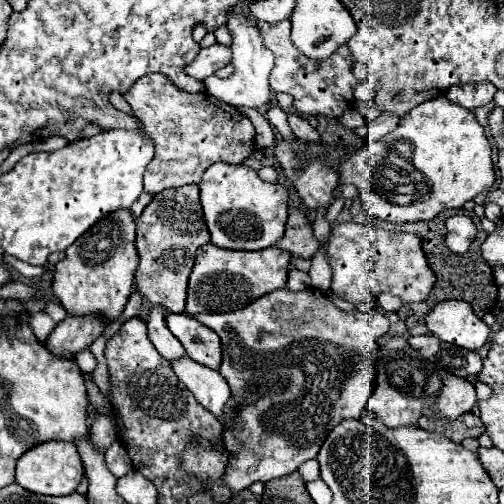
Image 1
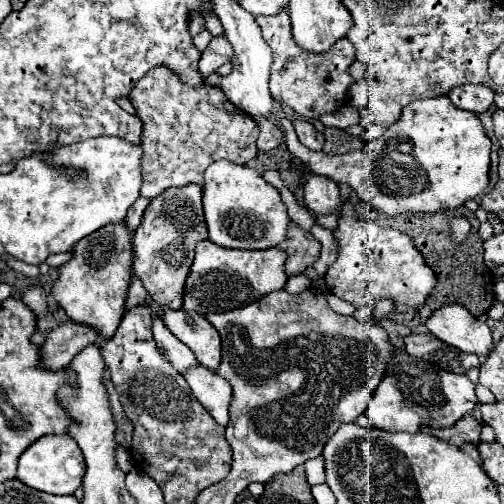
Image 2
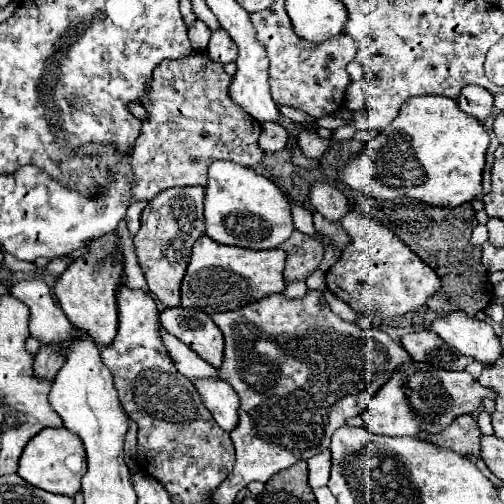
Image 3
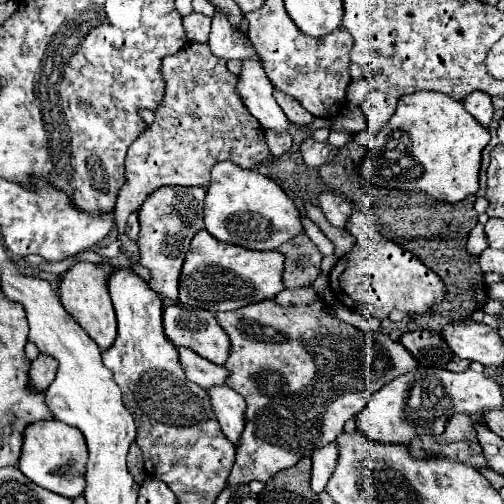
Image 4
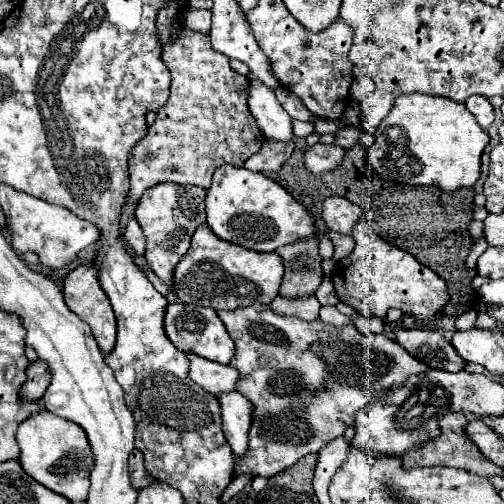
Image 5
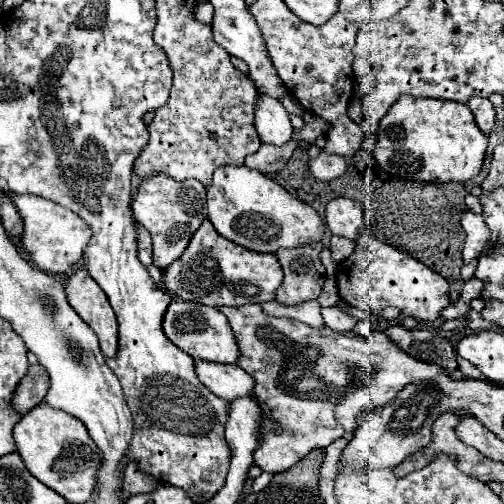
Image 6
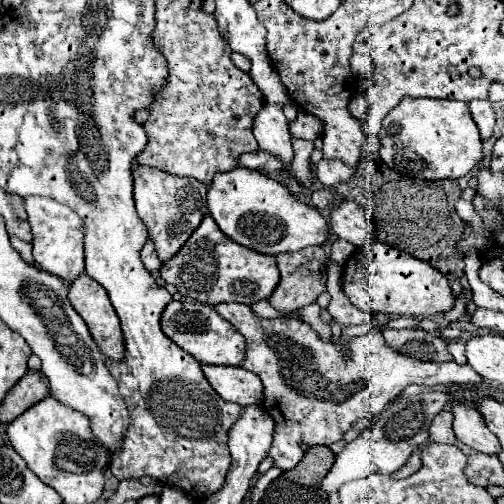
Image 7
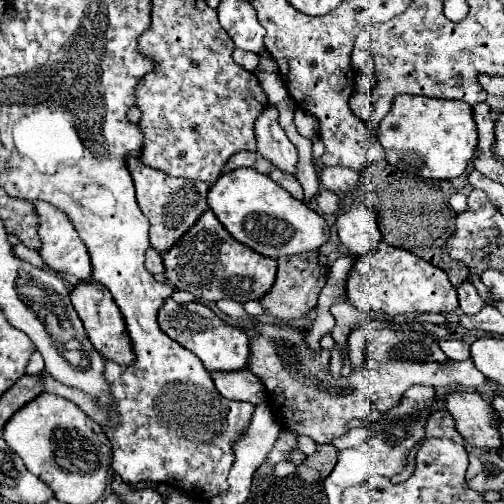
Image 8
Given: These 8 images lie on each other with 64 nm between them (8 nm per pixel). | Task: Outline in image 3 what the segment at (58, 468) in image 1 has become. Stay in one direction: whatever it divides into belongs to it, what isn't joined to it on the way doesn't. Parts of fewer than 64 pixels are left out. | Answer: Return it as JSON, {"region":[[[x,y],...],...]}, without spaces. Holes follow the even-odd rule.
{"region":[[[44,428],[36,436],[32,436],[20,456],[20,466],[18,474],[30,482],[36,488],[42,488],[52,494],[64,494],[64,496],[74,496],[80,492],[80,480],[84,476],[86,468],[86,452],[82,440],[74,434],[68,432],[68,428]]]}

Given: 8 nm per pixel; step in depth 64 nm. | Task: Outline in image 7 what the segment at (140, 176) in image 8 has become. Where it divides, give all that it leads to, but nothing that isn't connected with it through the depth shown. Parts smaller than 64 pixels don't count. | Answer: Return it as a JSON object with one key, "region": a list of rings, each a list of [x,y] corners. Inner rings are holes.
{"region":[[[136,162],[132,164],[132,176],[134,176],[136,210],[148,226],[148,234],[156,246],[156,252],[160,254],[160,262],[168,262],[168,258],[182,248],[182,244],[190,238],[190,234],[208,214],[206,208],[208,188],[194,178],[178,178],[150,166],[140,166]]]}

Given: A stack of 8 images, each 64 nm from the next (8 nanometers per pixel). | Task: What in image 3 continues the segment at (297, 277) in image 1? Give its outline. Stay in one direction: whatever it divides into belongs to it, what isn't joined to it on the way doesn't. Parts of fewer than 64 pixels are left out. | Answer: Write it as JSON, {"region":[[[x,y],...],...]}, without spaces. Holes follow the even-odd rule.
{"region":[[[296,282],[296,284],[286,284],[286,290],[282,292],[286,298],[304,298],[308,292],[306,282]]]}

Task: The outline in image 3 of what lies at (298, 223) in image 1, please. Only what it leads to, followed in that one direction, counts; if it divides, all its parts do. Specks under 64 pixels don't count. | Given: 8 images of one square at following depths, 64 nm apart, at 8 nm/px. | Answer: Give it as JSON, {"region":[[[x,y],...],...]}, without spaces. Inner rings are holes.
{"region":[[[294,230],[294,234],[284,244],[280,244],[280,248],[286,252],[286,268],[284,268],[286,282],[306,280],[314,270],[318,270],[324,256],[322,242],[298,230]]]}

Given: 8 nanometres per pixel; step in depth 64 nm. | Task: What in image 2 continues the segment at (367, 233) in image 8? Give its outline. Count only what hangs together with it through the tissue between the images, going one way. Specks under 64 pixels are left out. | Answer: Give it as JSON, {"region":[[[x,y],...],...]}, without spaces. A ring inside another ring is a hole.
{"region":[[[306,174],[304,180],[304,202],[308,210],[314,214],[334,214],[342,208],[342,198],[340,198],[340,188],[334,180],[326,176],[316,176],[316,174]]]}

